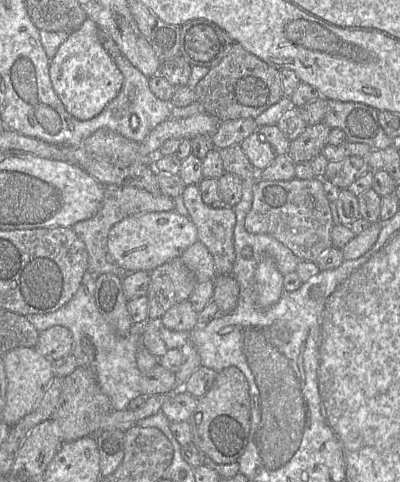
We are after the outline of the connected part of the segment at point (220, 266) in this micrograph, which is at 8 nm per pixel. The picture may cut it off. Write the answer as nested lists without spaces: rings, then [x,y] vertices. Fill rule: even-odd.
[[[197,184],[187,185],[182,197],[189,212],[188,217],[197,228],[198,240],[207,247],[214,259],[217,275],[231,275],[236,258],[234,209],[206,205]]]

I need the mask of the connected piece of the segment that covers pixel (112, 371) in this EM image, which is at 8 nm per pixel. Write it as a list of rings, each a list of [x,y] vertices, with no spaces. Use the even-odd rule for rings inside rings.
[[[87,270],[80,286],[69,302],[58,310],[46,314],[27,315],[28,320],[39,332],[53,326],[63,326],[69,329],[73,336],[72,353],[77,361],[77,366],[90,368],[90,358],[82,348],[81,339],[87,336],[95,348],[94,375],[115,411],[128,409],[129,402],[142,395],[136,354],[140,334],[143,335],[145,323],[133,323],[127,336],[121,337],[112,329],[97,308],[95,300],[96,277]]]

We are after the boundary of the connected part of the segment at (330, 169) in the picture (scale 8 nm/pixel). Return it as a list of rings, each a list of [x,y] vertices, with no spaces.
[[[350,156],[338,161],[329,161],[323,180],[328,180],[340,189],[348,188],[370,170],[365,158]]]

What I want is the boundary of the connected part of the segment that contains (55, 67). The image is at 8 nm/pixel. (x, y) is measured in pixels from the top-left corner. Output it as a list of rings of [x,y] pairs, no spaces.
[[[87,18],[79,29],[69,34],[50,60],[49,75],[56,94],[65,109],[81,121],[101,113],[118,95],[123,84],[123,74],[101,45],[98,29],[97,24]]]

